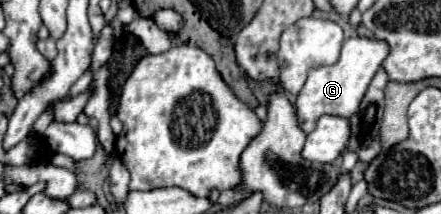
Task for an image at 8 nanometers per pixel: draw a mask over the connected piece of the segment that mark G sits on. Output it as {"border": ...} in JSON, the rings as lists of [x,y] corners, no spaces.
{"border":[[[351,37],[351,39],[347,39],[341,47],[341,57],[335,65],[319,67],[315,73],[309,73],[307,83],[301,89],[301,93],[297,95],[297,103],[295,103],[299,127],[305,133],[311,133],[321,115],[351,117],[359,109],[359,103],[361,103],[373,75],[377,73],[377,69],[381,67],[381,63],[385,61],[387,55],[389,55],[389,43],[387,41],[373,39],[373,37]]]}

